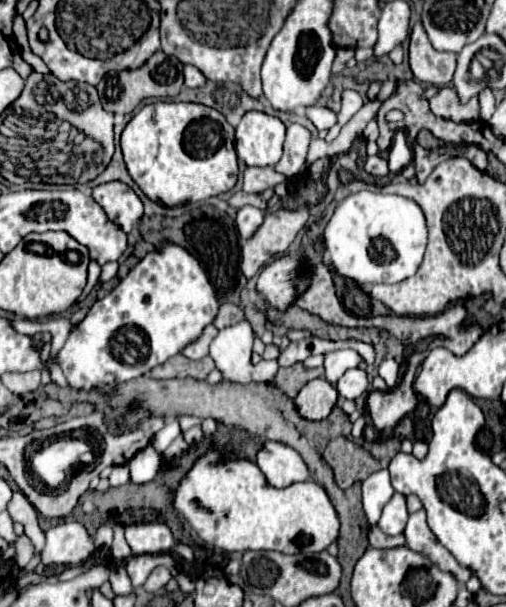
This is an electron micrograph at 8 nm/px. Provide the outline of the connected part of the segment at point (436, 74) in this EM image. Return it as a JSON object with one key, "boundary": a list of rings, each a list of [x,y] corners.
{"boundary":[[[415,22],[409,42],[409,64],[415,78],[429,86],[451,84],[457,56],[453,52],[439,52],[431,46],[421,22]]]}

